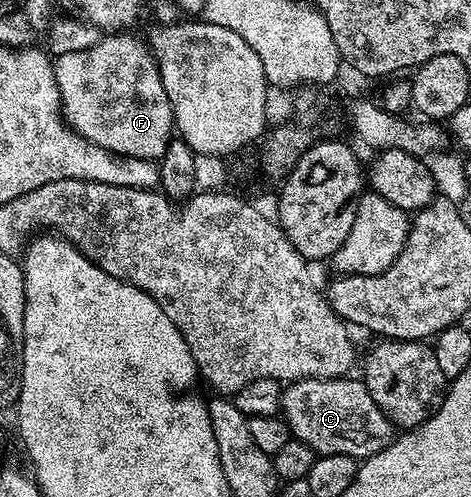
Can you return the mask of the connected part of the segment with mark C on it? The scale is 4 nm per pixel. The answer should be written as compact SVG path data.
M345 375L330 379L293 381L283 390L282 416L288 422L288 430L295 440L306 443L306 447L321 457L351 457L353 453L364 453L367 457L372 457L394 440L394 426L388 416L378 407L378 403L374 403L374 399L370 399L370 391L366 391L363 380L351 381L352 379Z

